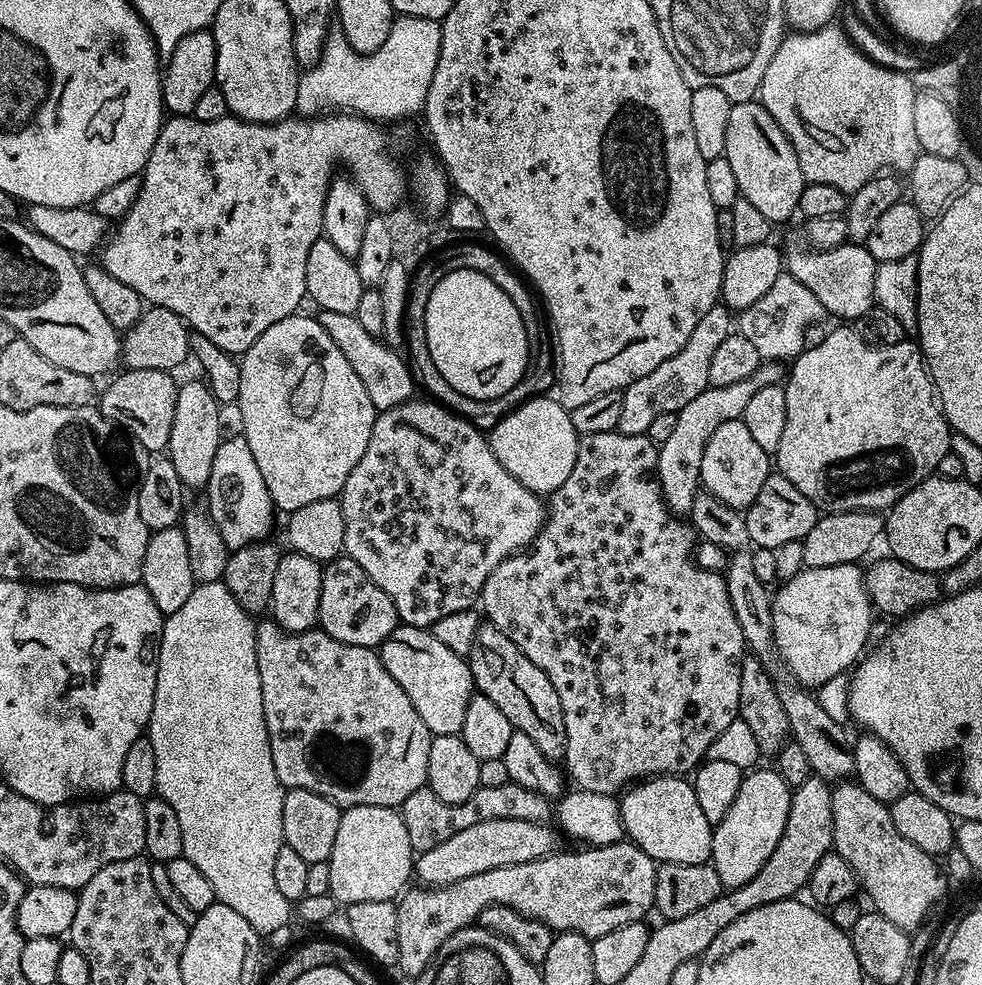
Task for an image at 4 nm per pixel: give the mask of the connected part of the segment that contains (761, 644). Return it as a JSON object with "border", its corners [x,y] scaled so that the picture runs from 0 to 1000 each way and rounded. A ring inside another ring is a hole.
{"border":[[[745,560],[741,576],[735,582],[739,591],[739,599],[743,603],[743,615],[747,615],[747,627],[752,627],[752,636],[756,636],[756,648],[760,655],[761,661],[765,663],[769,670],[776,675],[782,682],[782,686],[788,692],[792,709],[800,721],[802,730],[802,741],[805,750],[817,759],[821,765],[821,773],[824,774],[826,783],[832,789],[842,794],[859,794],[870,785],[870,765],[866,758],[866,747],[859,744],[859,739],[830,711],[828,704],[820,698],[818,694],[811,693],[802,685],[797,674],[794,673],[794,665],[788,652],[788,631],[786,630],[786,605],[784,604],[783,594],[772,591],[772,586],[768,583],[768,571],[766,570],[766,560]]]}

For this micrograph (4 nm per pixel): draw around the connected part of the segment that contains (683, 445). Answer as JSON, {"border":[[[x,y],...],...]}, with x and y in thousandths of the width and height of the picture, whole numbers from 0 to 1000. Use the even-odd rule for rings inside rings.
{"border":[[[776,368],[770,373],[768,380],[756,384],[756,388],[745,388],[743,392],[722,392],[719,396],[715,396],[715,400],[711,400],[711,404],[706,404],[704,408],[699,408],[699,412],[695,412],[695,416],[688,419],[689,428],[686,437],[683,438],[682,445],[679,445],[676,451],[671,452],[668,461],[667,478],[668,486],[672,489],[672,498],[676,502],[676,511],[680,513],[685,521],[701,522],[705,519],[705,511],[713,491],[715,461],[719,457],[721,446],[727,441],[727,437],[731,437],[731,432],[735,432],[739,428],[755,425],[760,412],[764,409],[764,404],[768,404],[768,400],[772,400],[772,396],[776,396],[776,392],[794,390],[800,382],[800,374],[798,373],[799,371],[794,368]]]}

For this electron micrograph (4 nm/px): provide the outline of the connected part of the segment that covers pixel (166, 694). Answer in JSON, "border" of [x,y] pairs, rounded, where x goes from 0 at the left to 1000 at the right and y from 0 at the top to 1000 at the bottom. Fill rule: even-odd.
{"border":[[[227,589],[201,593],[199,599],[189,607],[182,619],[177,619],[167,630],[167,639],[163,645],[163,662],[159,665],[159,699],[157,701],[157,721],[149,740],[149,750],[157,757],[157,771],[161,774],[161,790],[159,804],[162,811],[168,812],[181,826],[181,839],[185,839],[186,869],[206,887],[210,887],[214,899],[218,899],[218,908],[223,917],[234,920],[234,924],[242,924],[251,936],[260,946],[272,948],[281,946],[296,931],[298,919],[283,904],[279,895],[279,871],[283,867],[286,857],[289,856],[287,843],[287,814],[289,813],[290,799],[285,795],[283,786],[279,782],[279,774],[275,765],[275,753],[271,741],[271,729],[267,721],[267,688],[263,688],[263,664],[261,663],[261,635],[262,630],[246,615],[242,615],[242,607],[234,603]]]}

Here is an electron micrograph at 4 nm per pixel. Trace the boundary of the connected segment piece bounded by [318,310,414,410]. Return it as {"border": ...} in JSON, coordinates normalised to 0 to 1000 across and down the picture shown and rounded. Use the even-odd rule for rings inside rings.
{"border":[[[329,315],[324,324],[328,335],[340,343],[340,351],[348,355],[352,368],[360,372],[360,380],[369,384],[369,392],[373,392],[373,400],[377,400],[377,408],[381,408],[384,416],[400,414],[421,405],[420,378],[402,352],[396,351],[388,342],[378,341],[362,319],[340,319],[340,315]]]}

